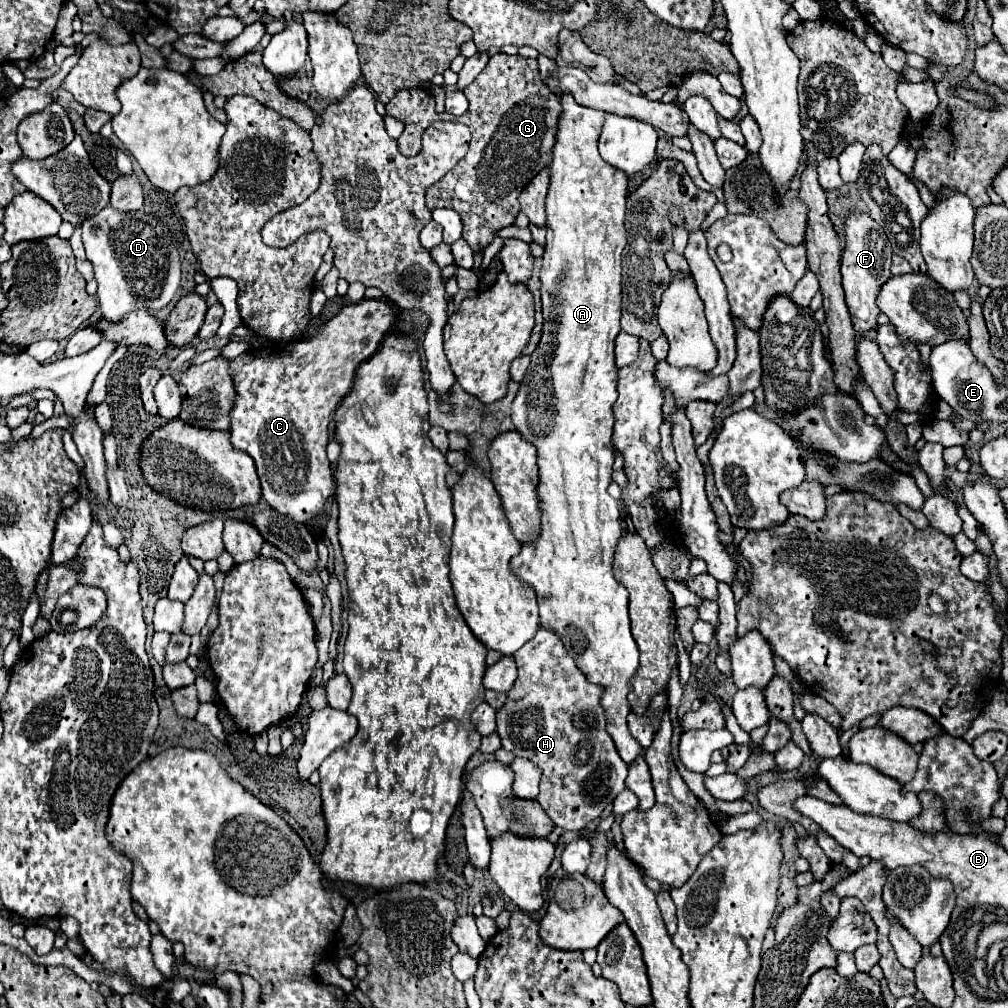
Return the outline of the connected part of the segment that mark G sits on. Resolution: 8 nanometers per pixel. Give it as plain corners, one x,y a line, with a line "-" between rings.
495,54
489,58
489,66
465,88
465,96
469,100
469,110
459,118
461,124
471,130
471,148
465,158
457,162
457,166
445,174
439,182
435,182
427,190
427,208
451,208
463,220
463,238
471,248
487,246
493,240
493,232
515,222
519,214
519,194
521,190
539,174
539,170
547,168
553,154
557,118
561,114
559,98
551,94
551,90
543,84
537,70
537,60
509,54

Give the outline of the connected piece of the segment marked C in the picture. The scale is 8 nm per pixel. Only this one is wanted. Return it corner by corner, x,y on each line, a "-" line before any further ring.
363,300
345,306
327,322
337,326
325,328
309,340
271,342
231,360
237,390
231,410
231,444
255,460
263,498
279,514
307,522
333,496
335,478
327,460
331,414
351,390
359,364
379,350
397,320
395,304

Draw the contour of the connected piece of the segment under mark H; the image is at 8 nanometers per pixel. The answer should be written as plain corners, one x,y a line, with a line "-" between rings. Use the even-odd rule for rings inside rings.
539,628
537,634
513,654
519,676
509,690
507,704
497,712
497,732
503,748
529,758
543,770
537,802
555,826
581,830
599,818
607,804
625,788
627,764
619,758
613,738
607,734
601,706
603,688
591,684
567,654
561,638
-
589,742
589,760
579,764
579,744

